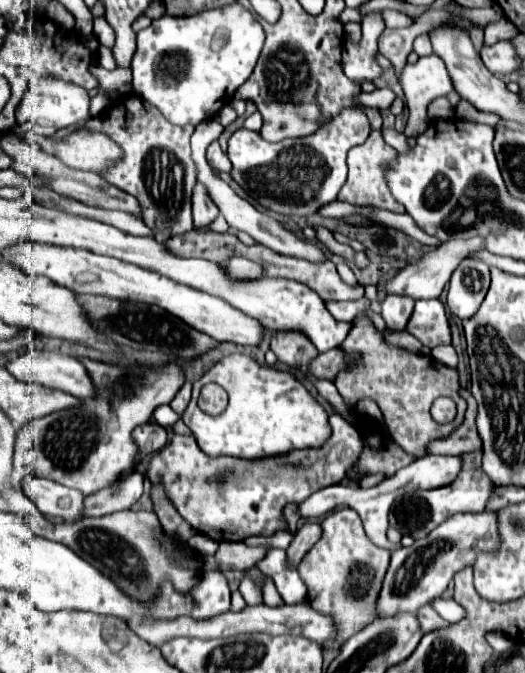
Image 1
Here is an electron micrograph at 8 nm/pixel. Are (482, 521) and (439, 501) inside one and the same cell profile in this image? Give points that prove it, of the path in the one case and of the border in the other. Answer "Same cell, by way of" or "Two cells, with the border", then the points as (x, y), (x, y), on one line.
Two cells, with the border (413, 541), (426, 538), (432, 530), (435, 530), (442, 522), (451, 518), (454, 514), (485, 511)

